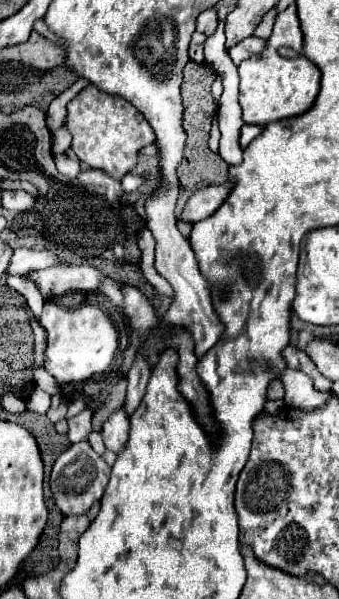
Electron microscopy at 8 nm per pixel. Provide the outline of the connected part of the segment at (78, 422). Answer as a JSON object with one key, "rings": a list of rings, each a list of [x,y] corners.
{"rings":[[[84,408],[80,414],[76,414],[68,420],[68,438],[70,438],[70,442],[80,442],[92,432],[90,420],[92,420],[92,410],[90,408]]]}

